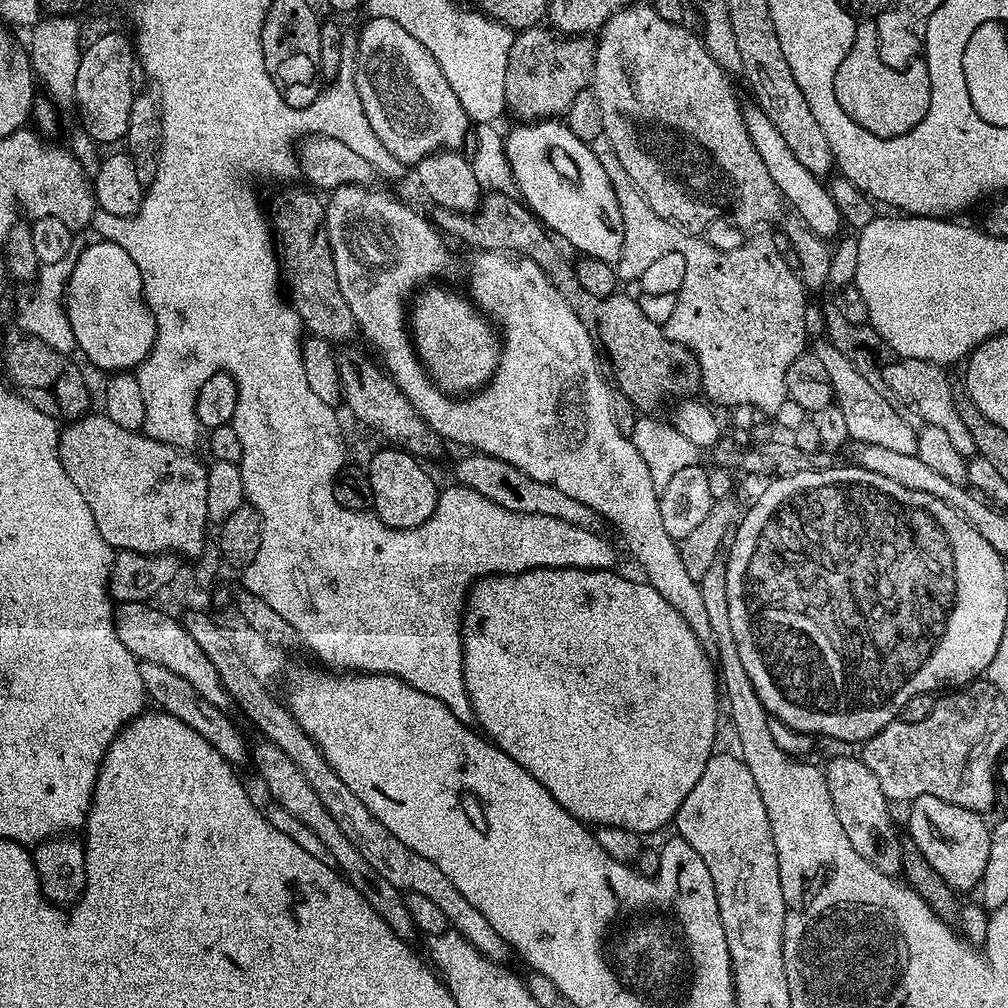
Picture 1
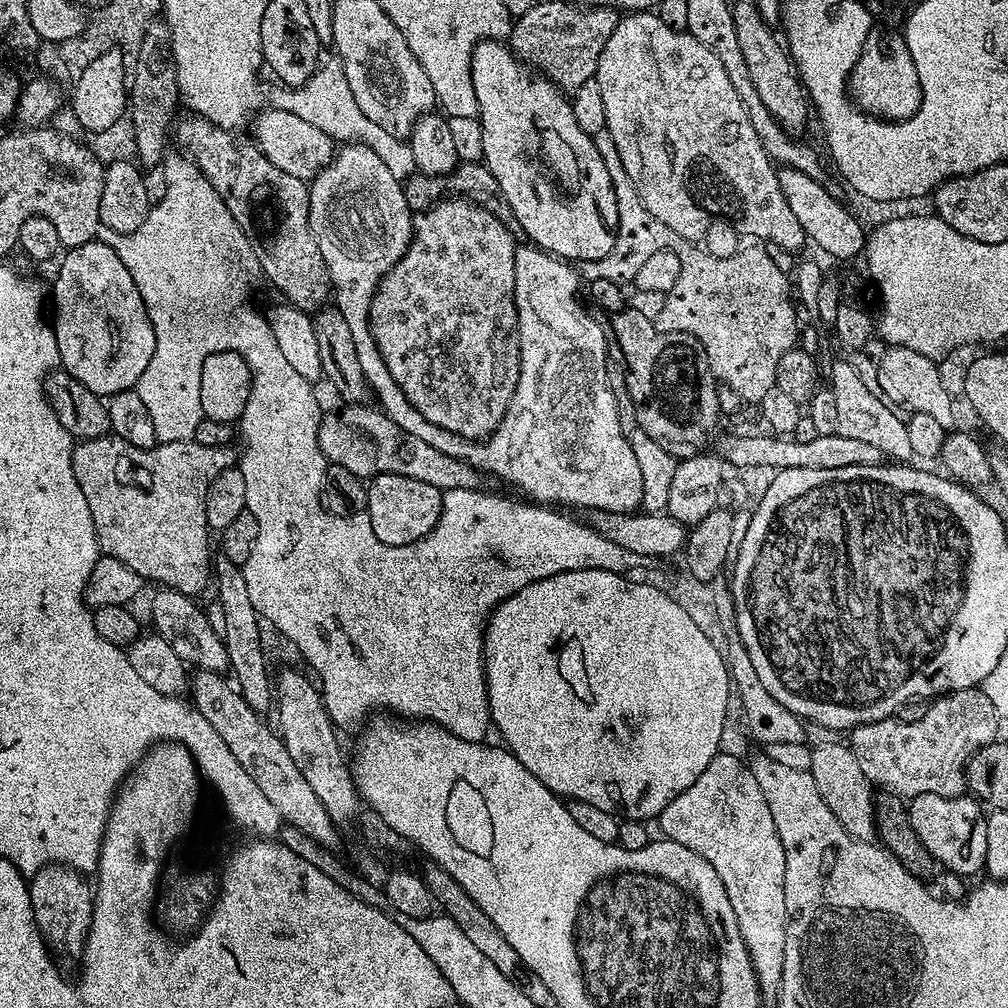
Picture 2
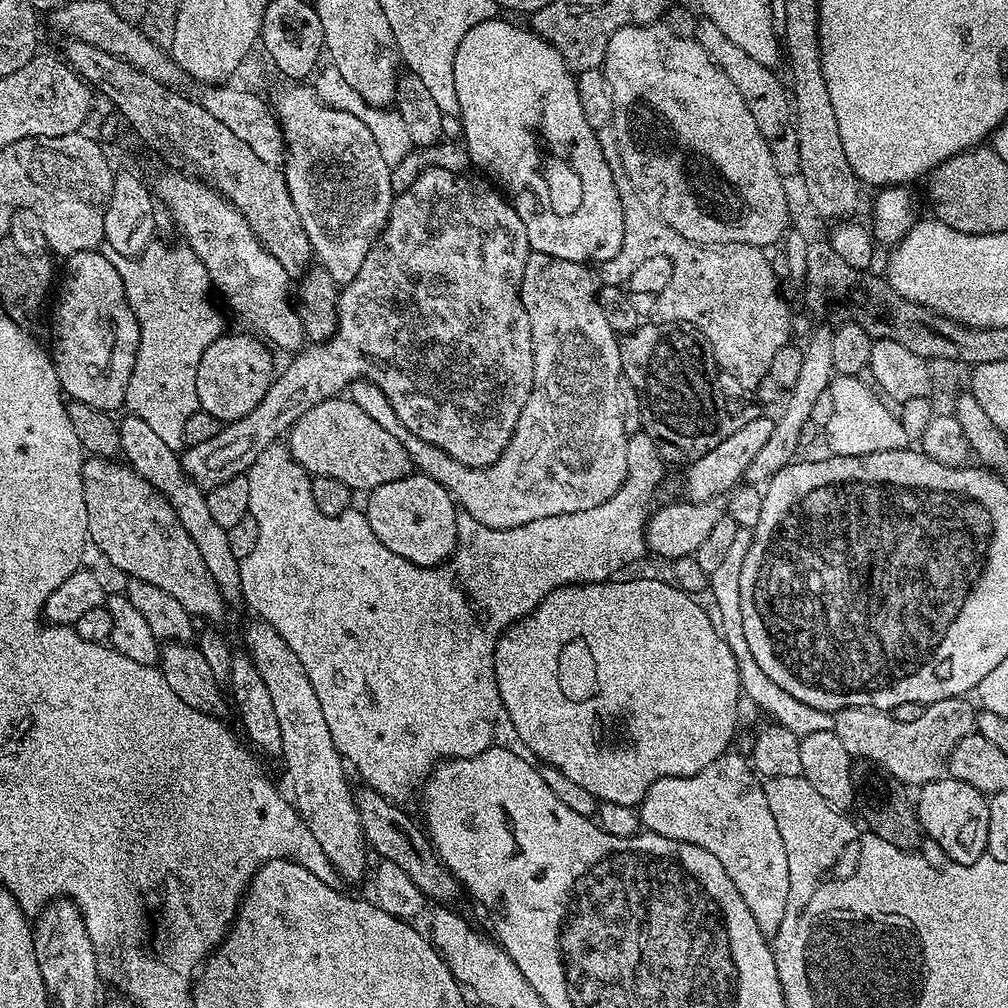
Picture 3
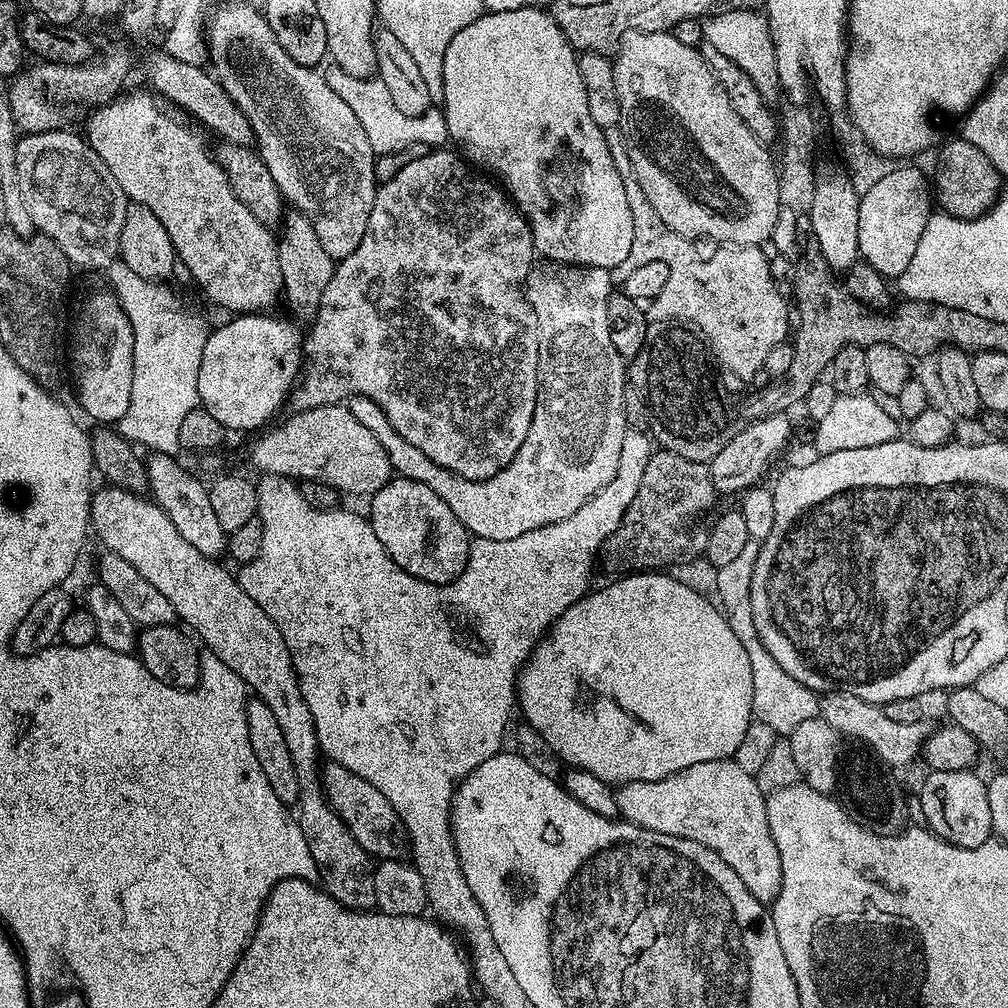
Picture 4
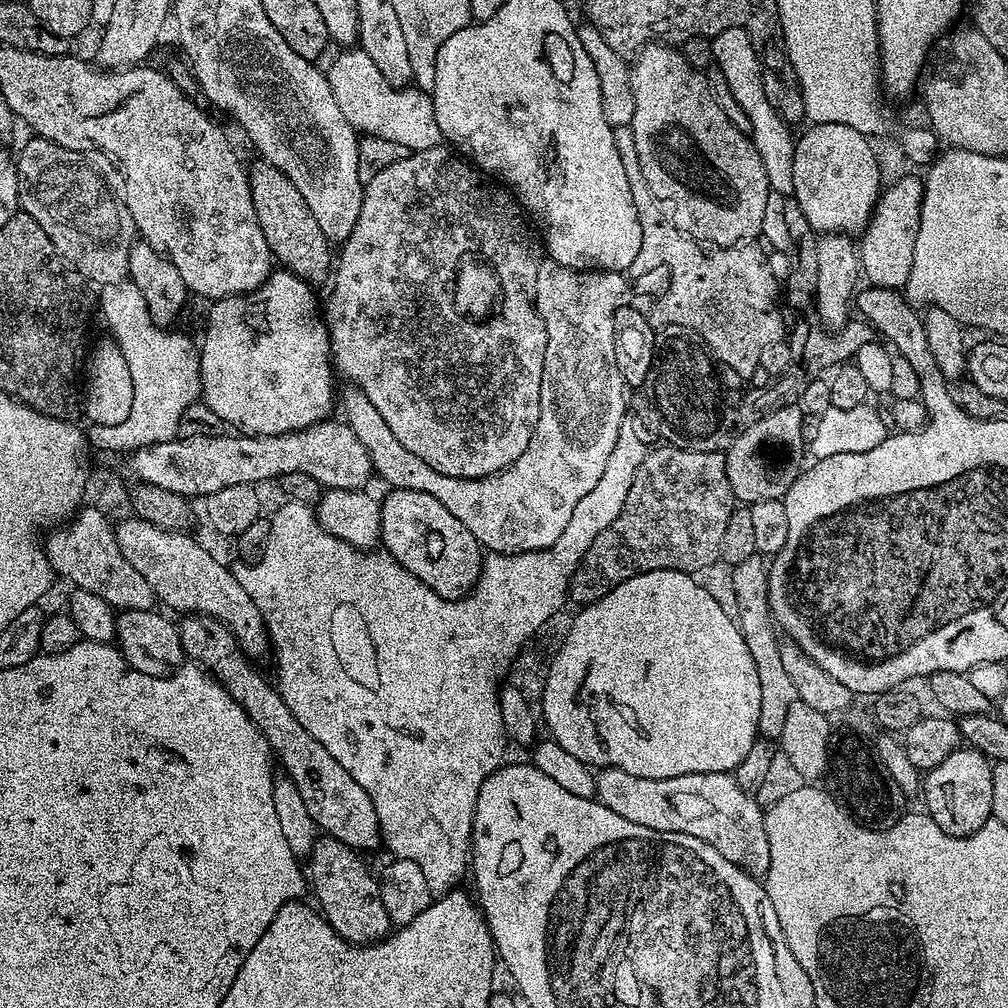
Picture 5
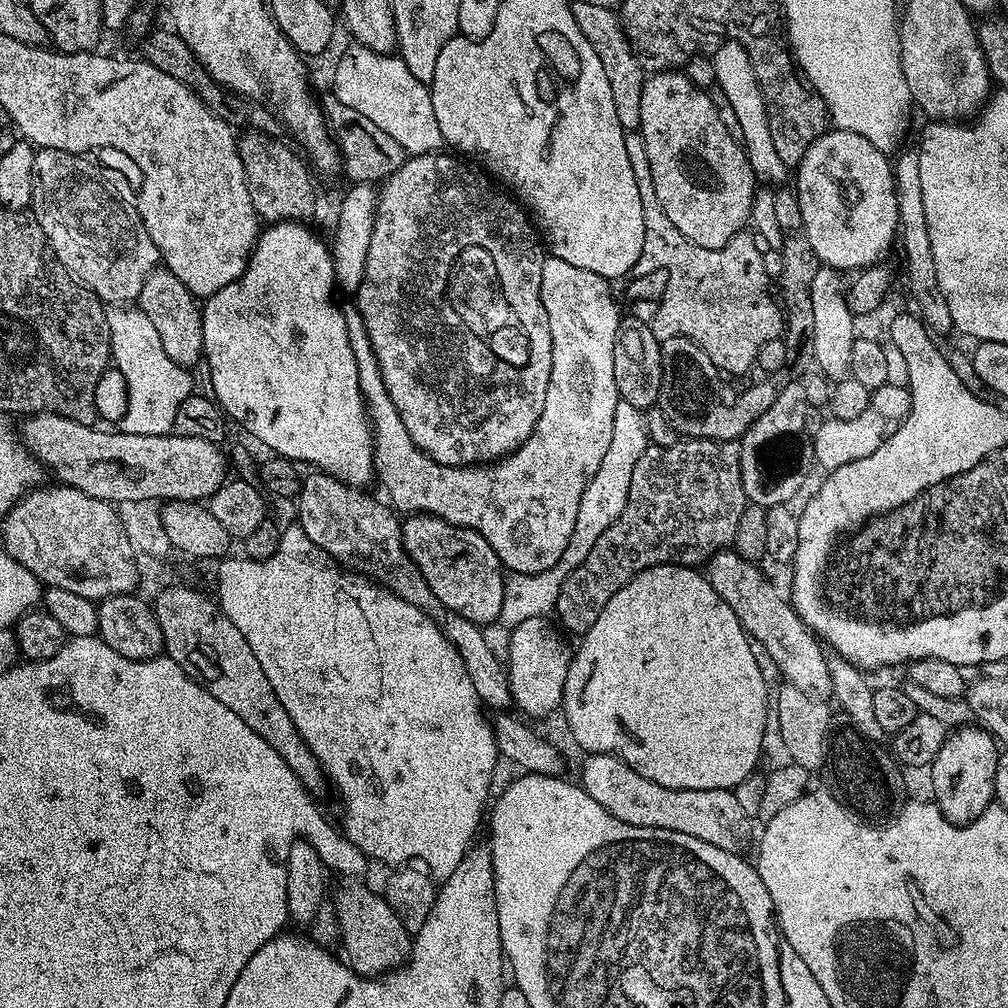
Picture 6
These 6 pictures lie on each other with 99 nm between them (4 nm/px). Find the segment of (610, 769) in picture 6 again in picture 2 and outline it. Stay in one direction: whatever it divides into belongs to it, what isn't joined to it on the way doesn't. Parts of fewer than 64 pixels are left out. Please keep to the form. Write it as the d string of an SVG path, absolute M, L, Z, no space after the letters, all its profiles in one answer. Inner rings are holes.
M717 754L710 766L698 774L694 786L682 790L682 794L660 812L659 824L665 841L681 843L694 854L702 854L703 860L718 872L718 878L722 878L722 886L726 886L730 906L738 918L738 930L754 966L760 995L765 1001L775 1001L780 995L782 966L786 958L786 854L782 850L782 838L778 838L774 826L774 814L770 814L770 806L766 806L766 794L762 794L762 786L758 786L758 778L754 778L751 767L738 757Z

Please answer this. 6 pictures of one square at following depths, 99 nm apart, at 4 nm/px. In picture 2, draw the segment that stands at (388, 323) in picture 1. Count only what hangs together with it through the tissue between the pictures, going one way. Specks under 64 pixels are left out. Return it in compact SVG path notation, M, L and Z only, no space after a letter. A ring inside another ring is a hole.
M351 142L345 143L341 148L344 149L342 149L341 152L339 149L339 151L335 153L332 163L325 166L323 170L316 175L315 180L311 181L308 189L308 197L310 198L310 214L308 217L310 218L310 230L318 242L318 250L322 250L322 258L326 258L326 270L332 279L334 306L340 311L342 318L346 318L346 326L350 326L350 335L354 337L354 350L358 354L358 366L362 366L362 374L365 376L365 382L374 393L374 396L376 392L377 401L375 400L375 403L378 405L380 411L385 412L394 422L398 422L398 426L402 426L402 430L410 430L410 434L422 438L422 442L427 442L429 446L434 446L434 450L440 450L442 454L464 460L467 464L472 465L473 468L479 468L481 473L488 474L488 472L493 472L498 479L505 480L508 484L513 484L518 491L525 492L525 494L520 494L531 498L533 501L539 502L541 505L556 506L568 503L573 504L576 508L584 508L583 510L597 508L598 510L606 510L607 512L635 513L637 509L639 509L636 507L639 506L640 499L642 499L643 496L645 499L646 496L646 489L642 486L642 470L638 467L638 458L632 449L630 437L626 434L622 434L621 427L618 424L618 392L612 389L612 387L614 387L614 381L609 376L608 339L605 336L605 325L601 323L601 321L599 324L599 322L584 309L583 302L579 300L580 284L582 285L581 273L579 271L575 272L575 270L572 269L575 267L573 267L569 261L561 260L559 256L554 256L552 253L544 251L543 248L527 246L528 248L520 248L516 252L516 240L512 237L511 230L504 225L505 221L501 219L501 217L495 216L490 210L486 210L482 205L473 204L470 200L463 198L452 198L456 200L448 200L449 198L441 199L433 208L428 208L425 212L419 213L419 215L415 217L416 221L412 224L414 213L411 208L406 206L404 185L398 178L394 178L394 174L390 174L390 169L387 168L386 162L382 162L382 158L378 158L376 151L374 151L373 148L368 148L364 144L353 144Z

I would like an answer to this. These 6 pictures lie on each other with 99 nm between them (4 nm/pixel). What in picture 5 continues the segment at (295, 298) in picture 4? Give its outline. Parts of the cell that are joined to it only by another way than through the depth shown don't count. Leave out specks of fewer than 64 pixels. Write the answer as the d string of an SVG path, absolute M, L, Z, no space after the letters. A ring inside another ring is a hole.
M263 167L248 172L248 185L254 202L254 214L258 214L258 226L262 226L266 246L270 246L275 263L313 286L319 286L324 279L325 283L334 268L333 245L326 234L322 234L322 226L318 226L298 186L286 178L282 169Z

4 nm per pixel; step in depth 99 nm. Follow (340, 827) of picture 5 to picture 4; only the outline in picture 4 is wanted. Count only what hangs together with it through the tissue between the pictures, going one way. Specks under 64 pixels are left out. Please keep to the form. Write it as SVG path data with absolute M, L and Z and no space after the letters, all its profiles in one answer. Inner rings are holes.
M331 762L323 765L322 783L328 805L335 810L338 818L342 818L346 830L350 830L354 842L358 842L362 850L366 850L377 861L399 860L405 855L404 827L394 806L390 806L386 794L382 794L378 786L370 786L370 782L366 782L366 778L358 778L354 770L346 770L346 766Z

